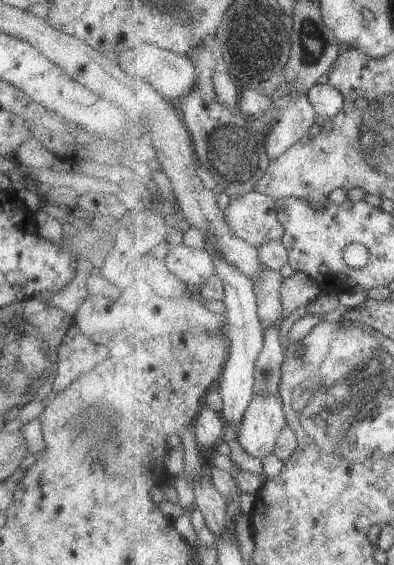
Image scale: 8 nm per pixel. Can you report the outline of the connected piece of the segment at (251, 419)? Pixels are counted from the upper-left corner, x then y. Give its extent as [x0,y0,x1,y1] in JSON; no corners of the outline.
[239,394,288,460]

